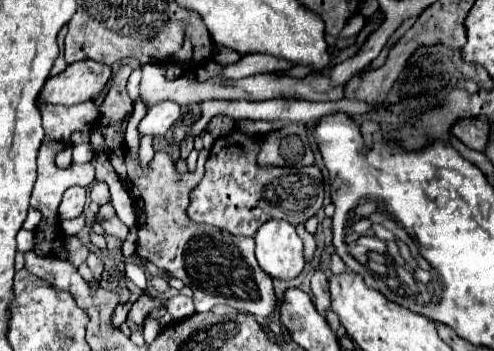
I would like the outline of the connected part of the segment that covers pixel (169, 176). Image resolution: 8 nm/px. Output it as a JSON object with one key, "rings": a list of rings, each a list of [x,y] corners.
{"rings":[[[128,65],[120,67],[114,75],[112,87],[102,101],[102,117],[98,119],[98,129],[106,137],[106,145],[98,147],[96,151],[104,151],[110,155],[110,161],[120,175],[120,179],[130,187],[136,207],[138,207],[138,247],[136,253],[154,263],[156,267],[172,273],[176,279],[184,281],[186,287],[194,291],[192,301],[196,311],[210,311],[212,305],[230,305],[238,311],[248,311],[256,317],[268,317],[276,307],[276,295],[272,289],[272,277],[260,269],[254,257],[254,239],[242,237],[242,241],[234,241],[234,235],[210,227],[198,225],[190,221],[186,215],[190,191],[202,181],[204,177],[204,163],[206,163],[206,149],[198,155],[198,165],[194,173],[178,175],[174,169],[174,161],[164,151],[157,151],[154,159],[144,171],[138,159],[132,159],[124,145],[120,143],[120,123],[126,113],[130,113],[132,101],[126,93],[126,81],[132,69]]]}

